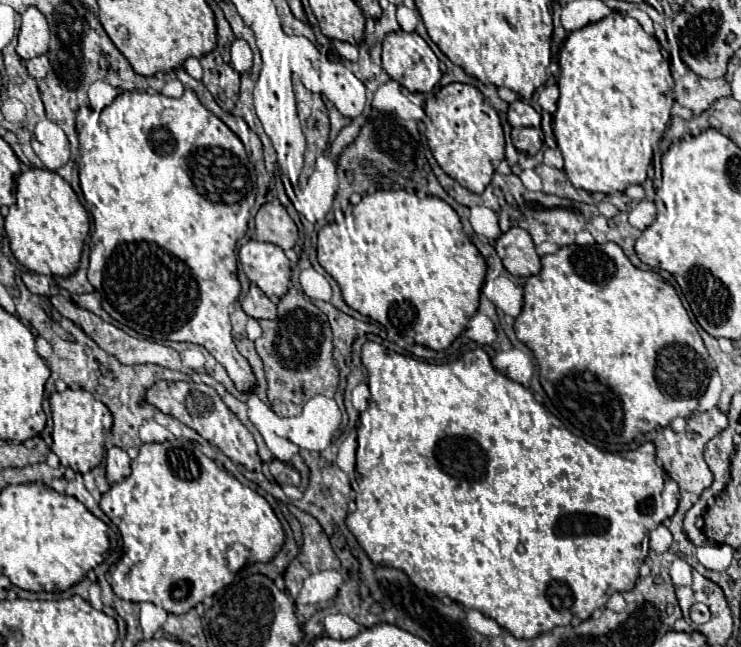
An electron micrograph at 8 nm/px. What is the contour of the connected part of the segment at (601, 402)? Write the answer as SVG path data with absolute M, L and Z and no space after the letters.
M614 242L592 244L592 246L570 244L570 246L558 248L556 254L542 256L540 260L542 260L542 270L526 280L524 306L522 306L520 316L514 322L514 330L516 330L518 340L524 342L534 352L534 358L538 360L538 368L542 372L540 374L540 384L546 390L552 404L556 406L556 410L584 436L604 440L604 442L616 442L616 444L626 444L626 442L634 440L636 434L646 434L646 432L652 432L658 426L668 426L678 416L688 418L696 410L698 400L708 386L714 364L712 364L712 358L708 356L708 352L704 348L704 342L702 342L696 326L690 322L688 312L684 310L674 286L668 284L658 272L636 268L626 258L622 248Z

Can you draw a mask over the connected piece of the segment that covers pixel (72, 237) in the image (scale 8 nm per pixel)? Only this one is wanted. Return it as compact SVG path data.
M28 168L16 180L16 202L10 206L4 228L12 254L28 270L70 276L78 268L80 252L90 230L90 218L72 186L62 176L46 168Z

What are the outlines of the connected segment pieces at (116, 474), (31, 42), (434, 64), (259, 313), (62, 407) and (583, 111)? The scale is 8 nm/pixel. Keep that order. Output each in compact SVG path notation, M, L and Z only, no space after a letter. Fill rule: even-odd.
M112 446L106 452L106 478L110 484L122 482L130 474L130 458L124 450Z
M30 6L24 12L24 30L18 34L18 46L16 52L22 60L36 58L40 54L48 52L48 38L50 38L50 28L44 18L44 14Z
M398 30L398 32L386 34L382 42L382 66L392 80L400 82L410 92L429 93L442 77L439 59L432 52L432 48L416 32L408 34L404 30Z
M250 284L250 290L242 300L242 308L248 316L252 316L256 320L276 318L276 304L256 284Z
M68 388L64 392L54 392L50 395L50 406L54 420L54 430L51 434L54 444L50 449L60 458L60 464L80 474L86 474L92 468L96 468L104 458L106 440L112 430L110 410L92 394L88 394L84 388L78 390Z
M612 12L596 24L588 24L568 34L560 52L560 102L554 116L554 136L564 156L564 172L576 188L588 192L624 192L632 184L642 184L652 164L654 146L660 142L674 104L674 80L670 64L660 54L660 44L642 26L620 12Z

